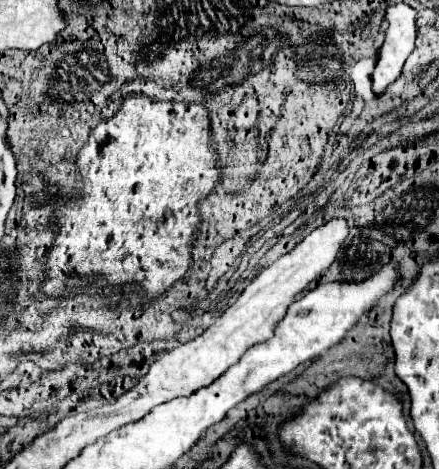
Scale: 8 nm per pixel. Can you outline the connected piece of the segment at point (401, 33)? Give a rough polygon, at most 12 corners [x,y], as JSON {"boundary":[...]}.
{"boundary":[[389,5],[385,41],[371,75],[381,95],[415,49],[417,11]]}

